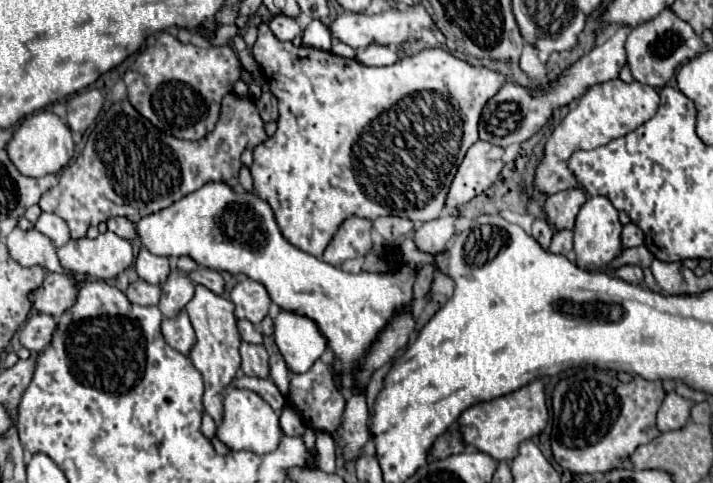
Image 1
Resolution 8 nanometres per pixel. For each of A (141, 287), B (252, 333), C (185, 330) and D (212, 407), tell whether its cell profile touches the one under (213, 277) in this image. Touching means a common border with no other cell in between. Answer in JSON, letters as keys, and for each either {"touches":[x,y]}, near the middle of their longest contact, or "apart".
{"A":"apart","B":"apart","C":"apart","D":{"touches":[208,289]}}

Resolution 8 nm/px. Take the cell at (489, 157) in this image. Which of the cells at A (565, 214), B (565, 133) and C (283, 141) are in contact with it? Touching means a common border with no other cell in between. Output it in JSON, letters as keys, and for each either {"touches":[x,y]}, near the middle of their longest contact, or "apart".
{"A":"apart","B":"apart","C":{"touches":[455,174]}}

